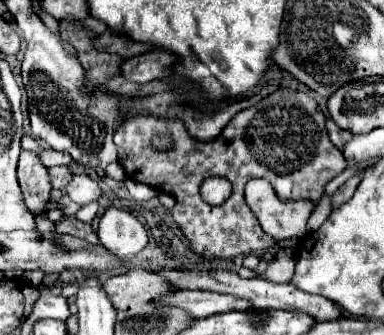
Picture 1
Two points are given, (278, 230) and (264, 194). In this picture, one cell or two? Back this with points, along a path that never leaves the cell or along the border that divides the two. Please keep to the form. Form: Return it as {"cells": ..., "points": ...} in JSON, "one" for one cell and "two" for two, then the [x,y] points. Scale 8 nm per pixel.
{"cells":"one","points":[[268,219]]}

